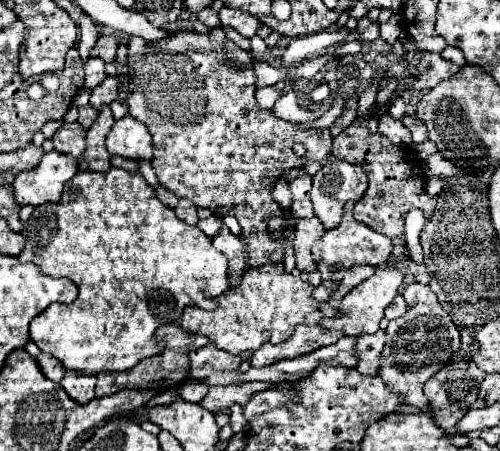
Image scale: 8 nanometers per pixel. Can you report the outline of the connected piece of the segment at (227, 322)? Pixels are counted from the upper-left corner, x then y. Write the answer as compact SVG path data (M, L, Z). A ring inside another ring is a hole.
M266 263L262 267L250 267L242 273L238 287L228 289L218 297L218 309L204 311L200 307L186 307L180 325L190 333L208 337L218 349L232 355L244 351L256 351L264 343L284 343L300 323L318 325L324 317L338 317L338 309L330 303L318 303L312 297L314 287L300 277L286 273L282 263Z

